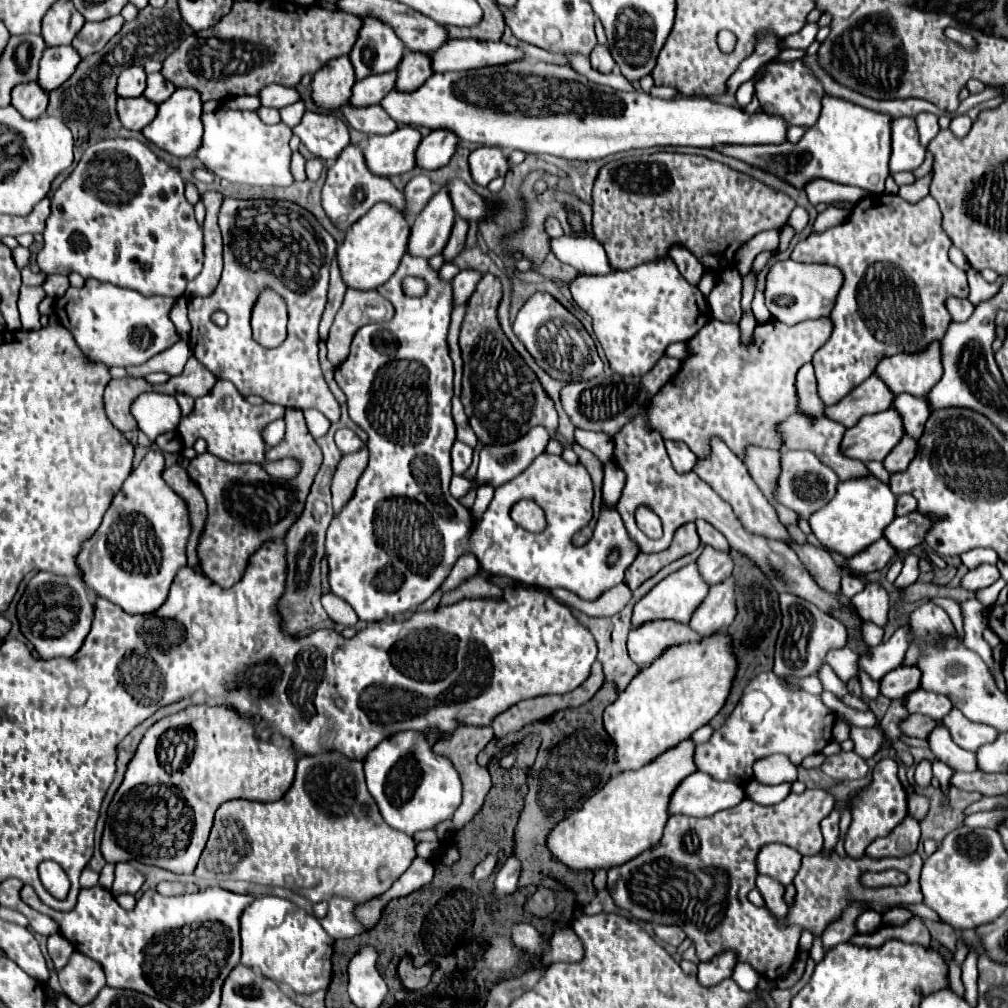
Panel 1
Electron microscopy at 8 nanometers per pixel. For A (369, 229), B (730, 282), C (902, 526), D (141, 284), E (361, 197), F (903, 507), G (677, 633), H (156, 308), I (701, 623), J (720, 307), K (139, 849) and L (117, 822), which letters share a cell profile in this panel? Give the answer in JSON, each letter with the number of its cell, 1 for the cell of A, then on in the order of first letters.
{"A":1,"B":2,"C":3,"D":4,"E":5,"F":6,"G":7,"H":8,"I":9,"J":2,"K":10,"L":10}

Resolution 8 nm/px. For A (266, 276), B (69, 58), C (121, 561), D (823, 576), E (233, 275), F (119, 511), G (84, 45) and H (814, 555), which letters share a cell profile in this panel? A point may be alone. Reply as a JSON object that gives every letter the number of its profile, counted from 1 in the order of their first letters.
{"A":1,"B":2,"C":3,"D":4,"E":1,"F":3,"G":5,"H":4}

